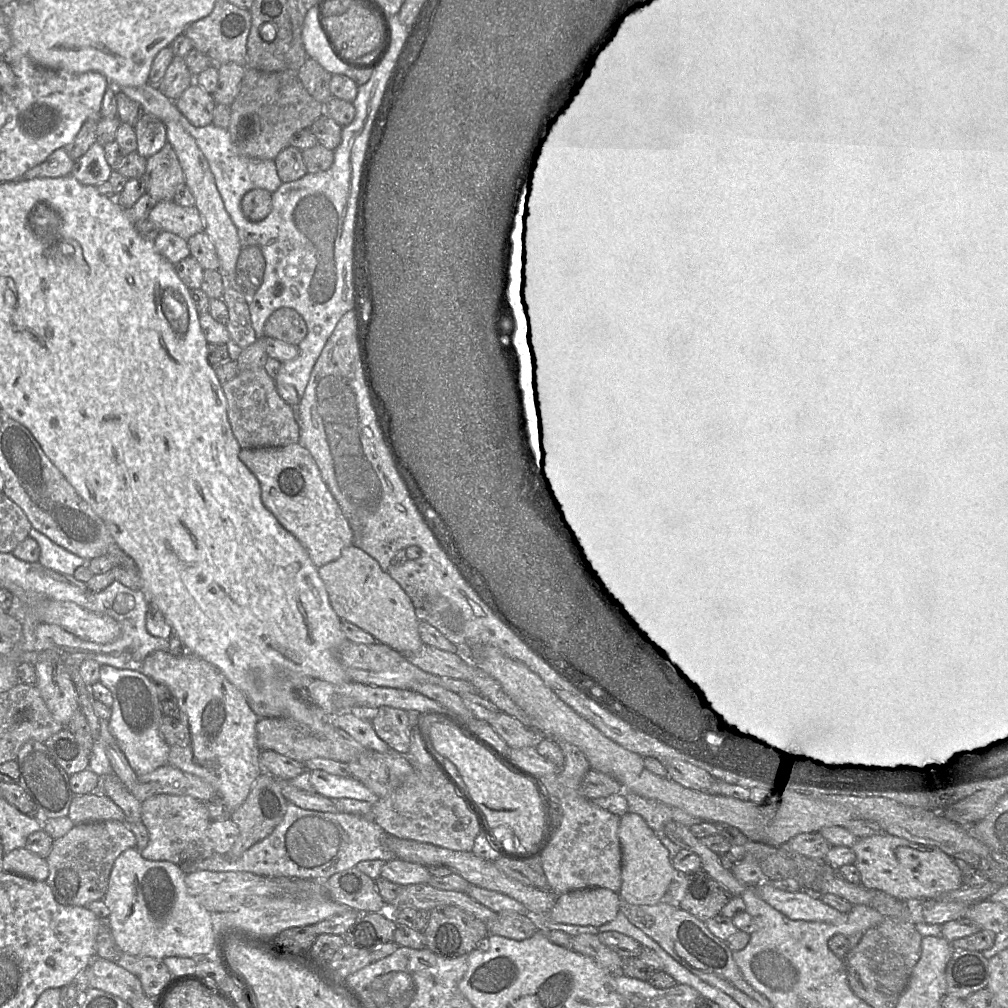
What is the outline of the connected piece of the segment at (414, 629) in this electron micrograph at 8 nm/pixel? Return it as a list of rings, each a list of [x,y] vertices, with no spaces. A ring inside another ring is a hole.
[[[355,545],[346,547],[338,559],[318,568],[318,574],[325,585],[333,610],[342,620],[356,625],[371,634],[377,642],[403,655],[415,653],[421,648],[420,619],[411,599],[366,552]]]

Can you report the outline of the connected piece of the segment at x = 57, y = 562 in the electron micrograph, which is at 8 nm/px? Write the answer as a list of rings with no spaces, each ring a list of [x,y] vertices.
[[[33,527],[30,530],[29,536],[36,540],[39,544],[39,562],[47,568],[60,573],[73,575],[79,566],[90,561],[54,543],[46,535]]]

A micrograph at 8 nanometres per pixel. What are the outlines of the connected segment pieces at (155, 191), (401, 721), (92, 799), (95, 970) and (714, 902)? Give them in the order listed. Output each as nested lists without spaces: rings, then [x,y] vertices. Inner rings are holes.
[[[169,142],[147,159],[146,171],[142,178],[145,181],[146,193],[157,203],[173,201],[178,189],[185,184],[185,176]]]
[[[382,706],[369,713],[376,734],[389,747],[400,754],[407,754],[409,741],[409,714],[407,711]]]
[[[104,793],[75,795],[68,817],[75,825],[108,820],[124,822],[125,820],[125,814],[121,808]]]
[[[96,957],[90,964],[89,987],[112,994],[127,1003],[145,996],[139,979],[119,965]]]
[[[700,869],[685,875],[685,894],[678,907],[705,922],[712,917],[721,915],[723,907],[732,897],[734,897],[733,894],[726,887]]]

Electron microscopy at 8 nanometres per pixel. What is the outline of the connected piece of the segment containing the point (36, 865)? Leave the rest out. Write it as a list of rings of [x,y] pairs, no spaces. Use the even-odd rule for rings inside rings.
[[[25,847],[5,854],[2,866],[6,873],[18,874],[36,881],[46,881],[49,876],[46,859],[30,852]]]

